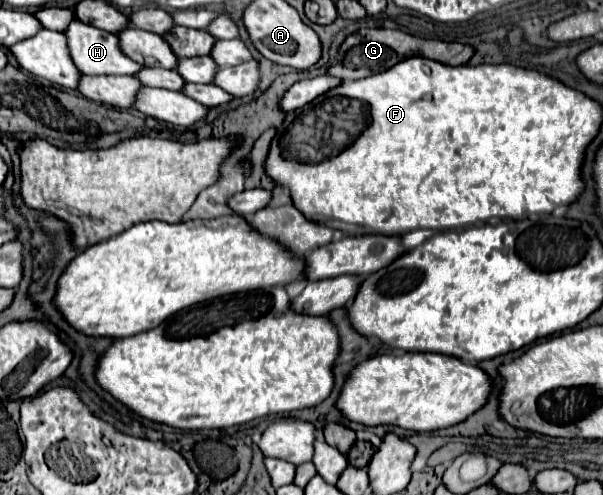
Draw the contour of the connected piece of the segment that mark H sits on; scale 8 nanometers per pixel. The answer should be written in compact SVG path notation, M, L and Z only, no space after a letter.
M72 20L66 28L70 58L80 74L128 74L140 72L140 64L122 54L116 34L98 30L80 20Z

